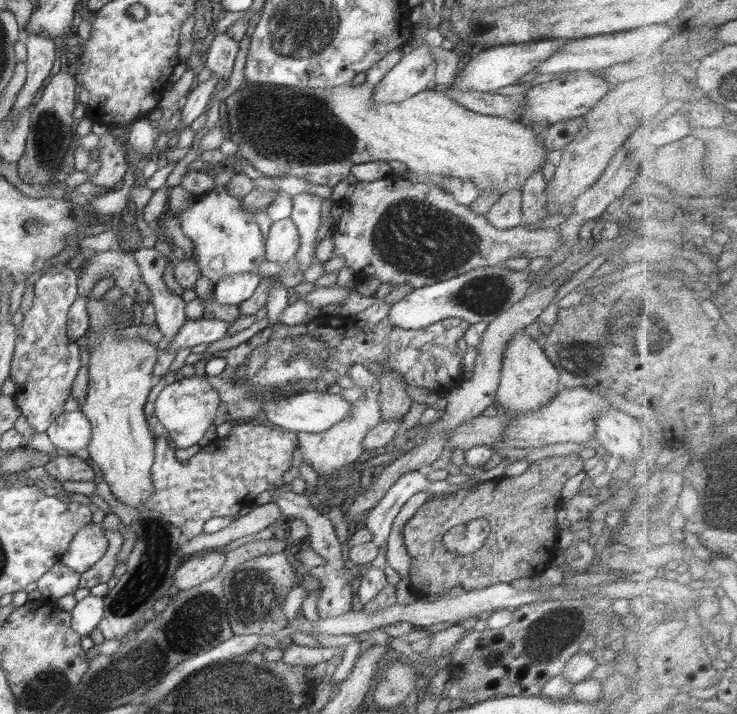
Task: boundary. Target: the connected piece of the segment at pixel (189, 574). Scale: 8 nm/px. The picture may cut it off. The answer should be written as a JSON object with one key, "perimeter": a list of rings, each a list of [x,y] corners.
{"perimeter":[[[210,549],[186,557],[174,572],[172,585],[182,592],[210,581],[224,566],[226,556],[221,550]]]}

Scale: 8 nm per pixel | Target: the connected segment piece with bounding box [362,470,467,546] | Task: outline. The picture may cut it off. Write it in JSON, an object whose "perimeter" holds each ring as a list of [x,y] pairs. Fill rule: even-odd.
{"perimeter":[[[412,470],[404,472],[384,494],[382,500],[363,517],[363,525],[370,530],[371,540],[381,546],[388,542],[392,522],[400,508],[418,492],[430,492],[431,495],[466,488],[467,484],[450,484],[444,480],[429,480],[426,471]]]}

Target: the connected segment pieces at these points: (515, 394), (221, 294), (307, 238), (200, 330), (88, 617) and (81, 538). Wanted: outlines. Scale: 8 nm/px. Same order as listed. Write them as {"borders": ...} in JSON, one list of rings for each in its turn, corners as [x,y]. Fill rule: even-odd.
{"borders":[[[[524,329],[512,335],[512,339],[506,343],[502,366],[495,401],[501,411],[507,412],[510,416],[541,408],[544,404],[551,402],[556,393],[563,389],[559,384],[558,369],[535,339],[526,335]]],[[[256,272],[225,276],[214,284],[214,297],[222,304],[239,305],[254,294],[261,279]]],[[[300,192],[292,199],[293,210],[290,218],[294,221],[300,234],[300,249],[294,260],[300,263],[300,269],[305,272],[312,263],[312,255],[315,254],[316,235],[322,224],[320,206],[322,206],[323,198],[318,195]]],[[[187,319],[186,323],[178,329],[166,352],[176,353],[180,348],[192,348],[198,344],[209,344],[227,336],[230,322],[210,319]]],[[[86,596],[72,608],[71,628],[83,638],[98,627],[104,615],[105,603],[102,597]]],[[[90,522],[74,534],[60,562],[82,575],[106,554],[108,545],[101,524]]]]}

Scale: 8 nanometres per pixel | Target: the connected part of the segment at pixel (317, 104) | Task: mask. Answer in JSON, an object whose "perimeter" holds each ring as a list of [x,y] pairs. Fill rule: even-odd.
{"perimeter":[[[368,82],[362,84],[346,83],[342,86],[326,89],[291,89],[284,85],[254,85],[254,83],[243,83],[238,91],[230,95],[223,102],[226,103],[226,120],[228,120],[228,130],[232,133],[232,140],[238,144],[237,157],[243,158],[250,162],[251,166],[257,171],[260,171],[264,177],[272,177],[278,179],[284,176],[295,176],[313,185],[322,185],[335,187],[338,183],[345,180],[351,174],[351,169],[358,164],[367,164],[368,162],[377,161],[398,161],[408,167],[408,171],[418,175],[428,175],[437,179],[438,177],[452,177],[459,179],[470,179],[478,186],[480,193],[496,192],[503,193],[510,190],[520,190],[526,183],[526,180],[536,172],[540,172],[547,159],[547,155],[551,151],[546,151],[545,147],[537,142],[538,133],[535,128],[526,127],[520,121],[510,121],[509,119],[499,118],[496,116],[482,115],[472,110],[466,109],[464,106],[449,98],[444,87],[433,86],[419,94],[411,96],[406,100],[398,103],[384,104],[375,102],[373,95],[375,94],[375,85],[370,85]]]}

